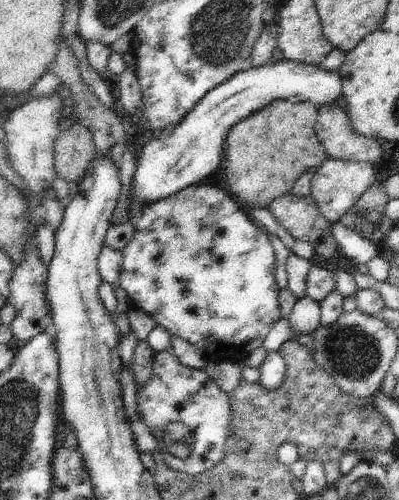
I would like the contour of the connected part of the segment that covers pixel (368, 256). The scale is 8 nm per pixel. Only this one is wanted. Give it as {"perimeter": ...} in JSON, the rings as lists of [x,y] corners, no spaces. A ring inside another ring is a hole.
{"perimeter":[[[341,221],[331,225],[331,233],[333,233],[333,237],[341,251],[341,256],[349,257],[355,264],[367,264],[377,255],[375,243],[359,237],[355,231],[345,227]]]}

